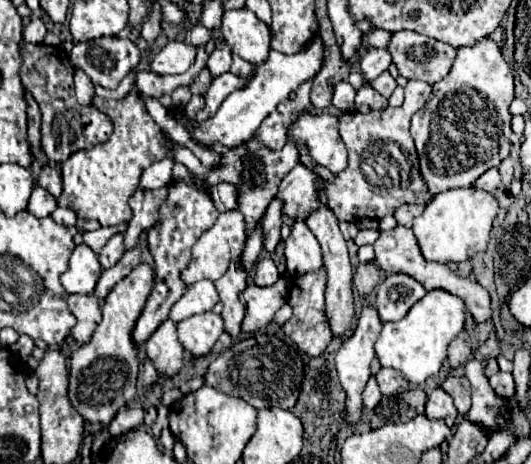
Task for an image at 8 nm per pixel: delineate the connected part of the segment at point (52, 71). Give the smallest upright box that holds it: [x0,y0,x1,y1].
[22,44,114,164]

